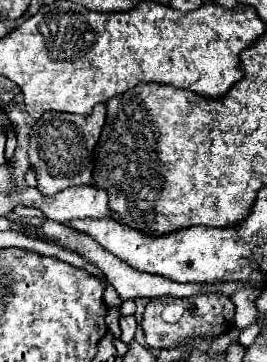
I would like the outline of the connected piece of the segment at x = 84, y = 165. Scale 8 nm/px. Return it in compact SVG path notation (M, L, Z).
M99 103L89 115L47 111L29 131L29 165L35 169L39 191L43 195L55 195L71 185L93 183L93 149L99 141L105 121L105 105Z

